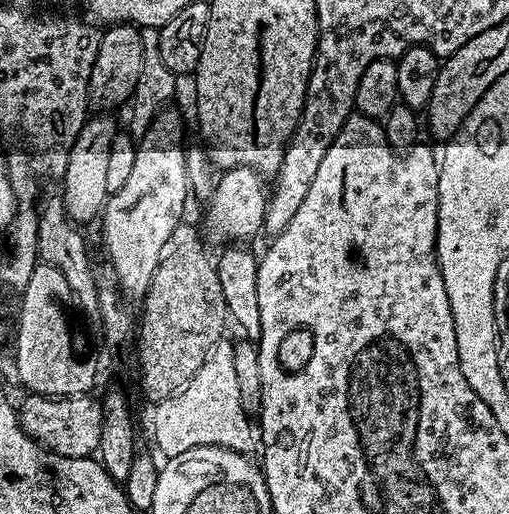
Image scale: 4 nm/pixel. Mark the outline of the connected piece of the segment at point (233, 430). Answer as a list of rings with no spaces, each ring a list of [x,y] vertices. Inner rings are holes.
[[[227,341],[215,343],[201,369],[197,369],[197,373],[183,386],[183,390],[158,404],[154,411],[156,420],[153,423],[153,437],[158,449],[164,454],[163,457],[167,459],[187,452],[190,448],[204,447],[205,444],[246,452],[252,435],[253,438],[255,435],[254,430],[253,433],[251,431],[252,422],[241,409],[241,392],[237,389],[237,377],[233,370],[233,346]]]

